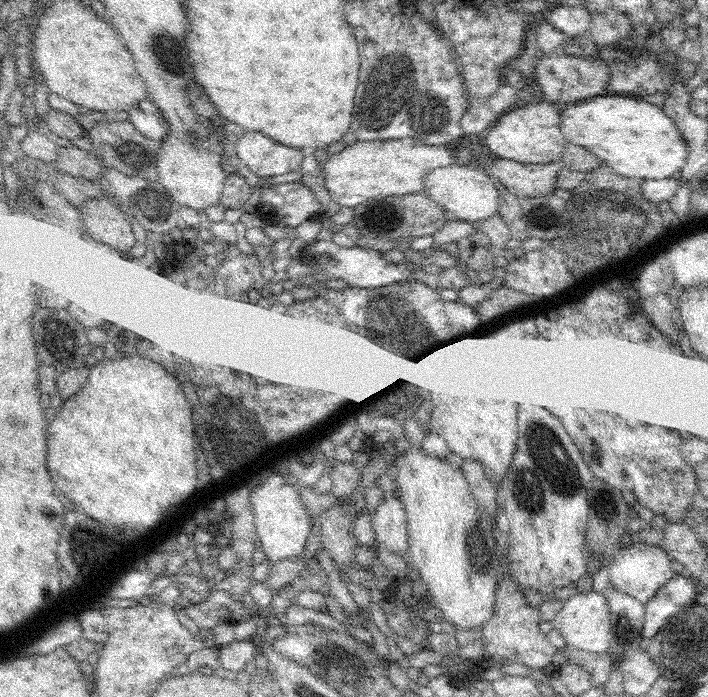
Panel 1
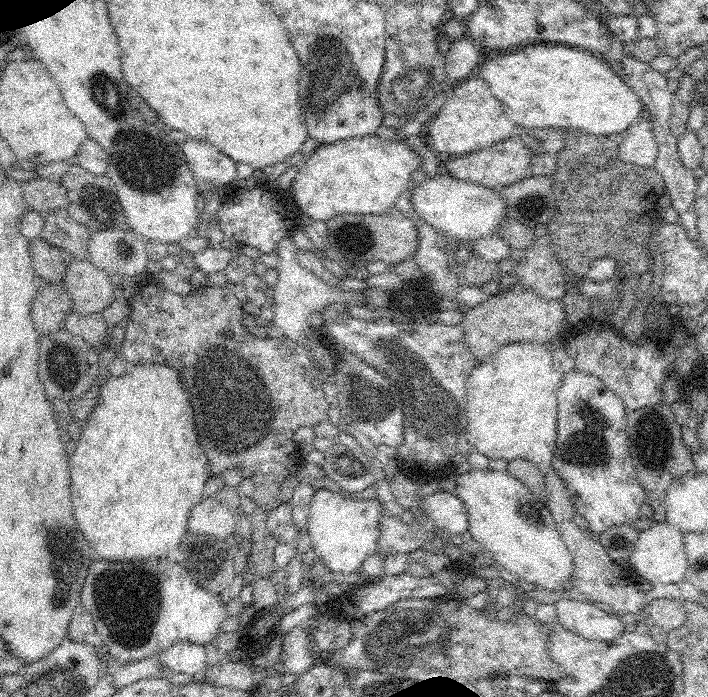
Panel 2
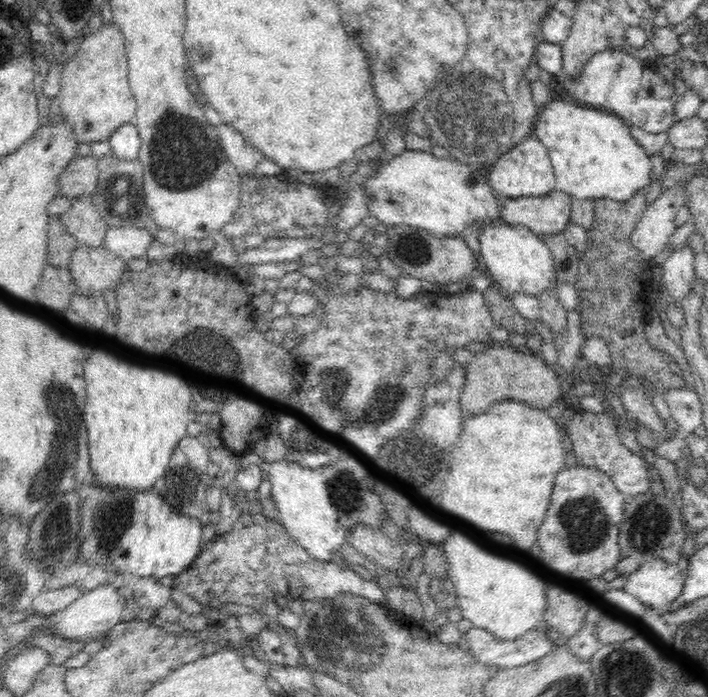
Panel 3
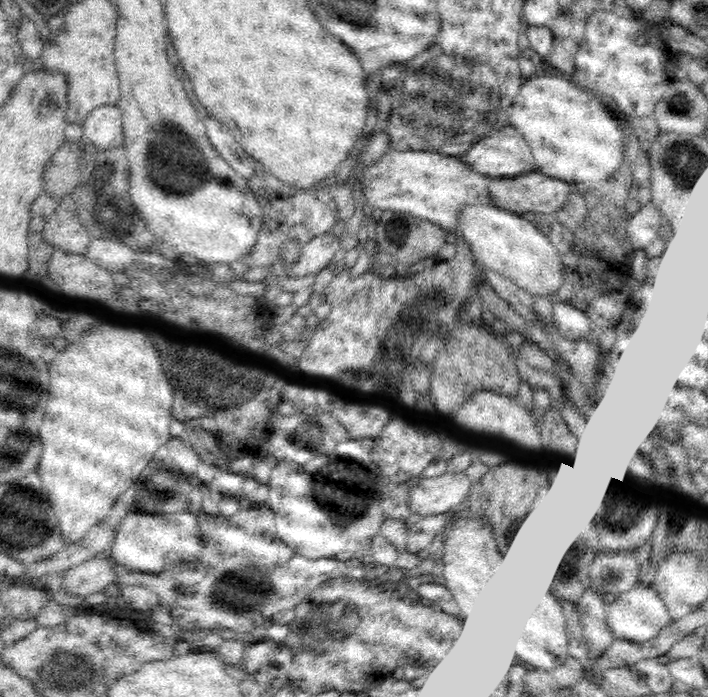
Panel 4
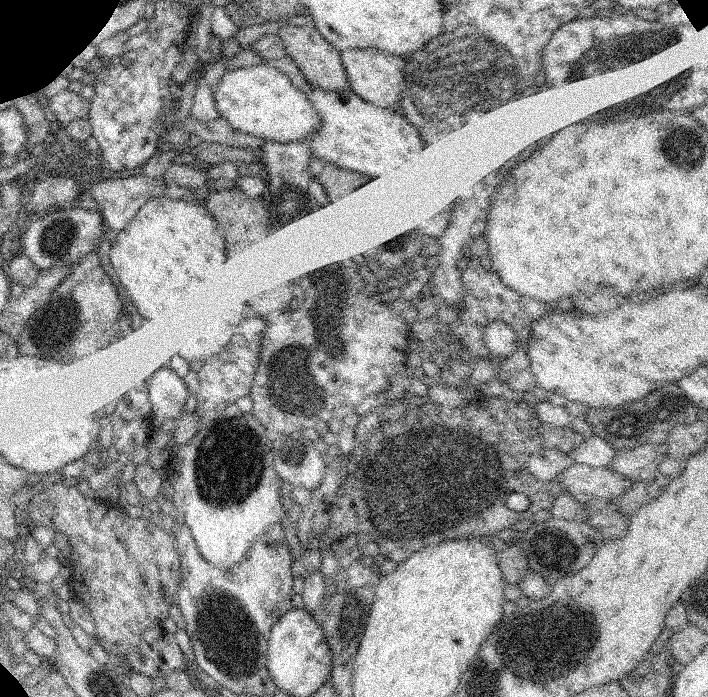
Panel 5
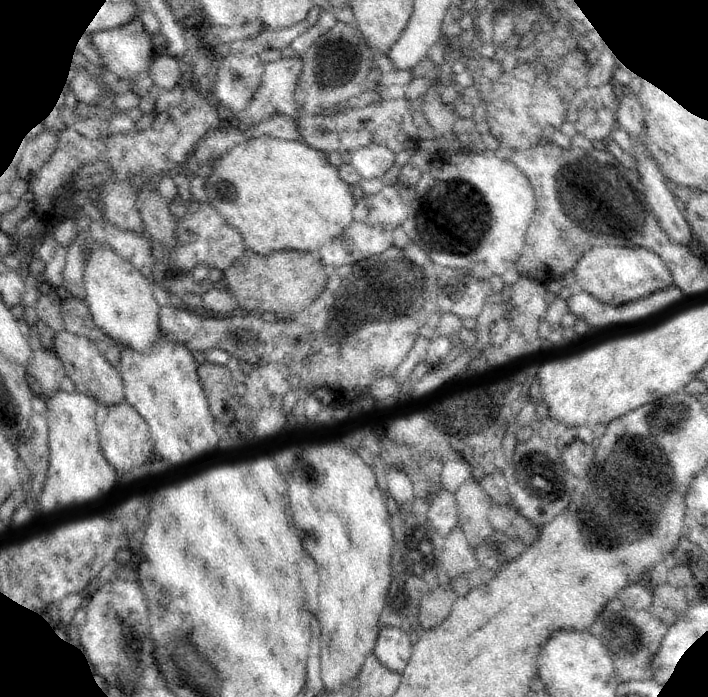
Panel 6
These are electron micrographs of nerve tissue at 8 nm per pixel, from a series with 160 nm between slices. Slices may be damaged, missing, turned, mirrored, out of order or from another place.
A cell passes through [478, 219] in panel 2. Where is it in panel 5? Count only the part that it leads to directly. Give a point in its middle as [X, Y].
[261, 100]

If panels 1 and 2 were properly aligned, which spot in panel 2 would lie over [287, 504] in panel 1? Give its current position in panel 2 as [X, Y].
[334, 511]

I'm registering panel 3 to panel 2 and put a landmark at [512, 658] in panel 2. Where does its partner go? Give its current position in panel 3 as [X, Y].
[429, 695]

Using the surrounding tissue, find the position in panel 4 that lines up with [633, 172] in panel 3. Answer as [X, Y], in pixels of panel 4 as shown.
[622, 155]

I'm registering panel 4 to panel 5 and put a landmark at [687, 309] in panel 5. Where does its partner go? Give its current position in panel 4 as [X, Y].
[163, 68]

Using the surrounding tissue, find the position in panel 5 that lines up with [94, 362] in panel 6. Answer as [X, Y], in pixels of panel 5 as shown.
[297, 50]

